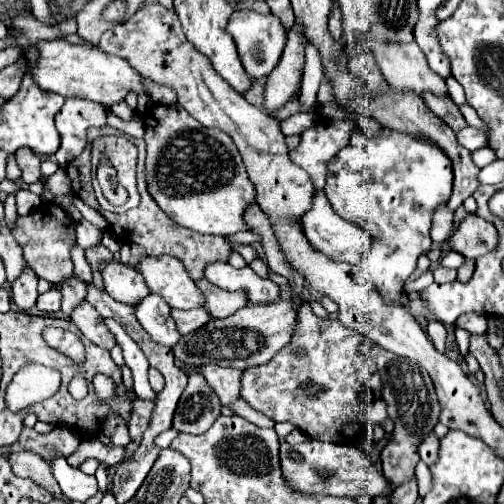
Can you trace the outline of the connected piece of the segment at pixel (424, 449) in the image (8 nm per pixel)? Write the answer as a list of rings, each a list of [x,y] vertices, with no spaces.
[[[428,434],[428,438],[424,438],[424,442],[420,444],[420,460],[426,464],[426,466],[432,466],[436,460],[438,460],[438,438],[432,434]]]

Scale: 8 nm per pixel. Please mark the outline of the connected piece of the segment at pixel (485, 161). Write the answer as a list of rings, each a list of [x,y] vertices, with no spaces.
[[[484,148],[484,150],[476,150],[474,154],[472,154],[472,158],[474,158],[474,162],[480,166],[480,168],[484,168],[484,166],[488,166],[490,162],[494,162],[496,160],[496,154],[494,154],[494,150],[492,148]]]

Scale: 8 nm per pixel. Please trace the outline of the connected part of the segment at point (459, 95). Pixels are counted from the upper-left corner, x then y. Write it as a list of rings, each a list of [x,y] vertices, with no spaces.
[[[450,76],[448,80],[446,80],[446,84],[448,84],[448,92],[450,92],[450,98],[460,106],[460,104],[464,104],[466,102],[466,97],[464,94],[464,88]]]

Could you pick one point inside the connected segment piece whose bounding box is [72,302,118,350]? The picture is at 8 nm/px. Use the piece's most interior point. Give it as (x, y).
(91, 324)

